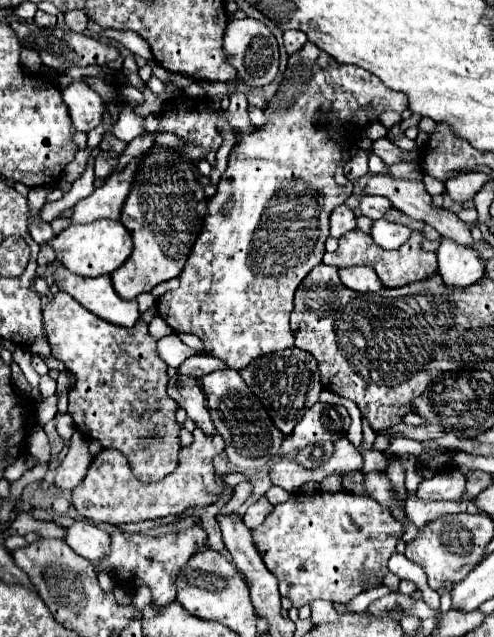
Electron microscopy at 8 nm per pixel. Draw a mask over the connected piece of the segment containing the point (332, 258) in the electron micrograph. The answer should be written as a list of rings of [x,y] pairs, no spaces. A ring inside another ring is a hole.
[[[352,230],[346,232],[340,238],[340,246],[336,252],[326,252],[324,254],[324,264],[336,266],[336,268],[348,268],[348,266],[370,266],[376,270],[380,282],[386,288],[400,288],[412,282],[420,282],[430,278],[436,272],[436,252],[424,252],[422,250],[422,242],[426,240],[424,232],[412,232],[412,236],[408,238],[408,242],[404,242],[398,250],[382,250],[372,238],[370,234],[364,234],[362,230]]]

